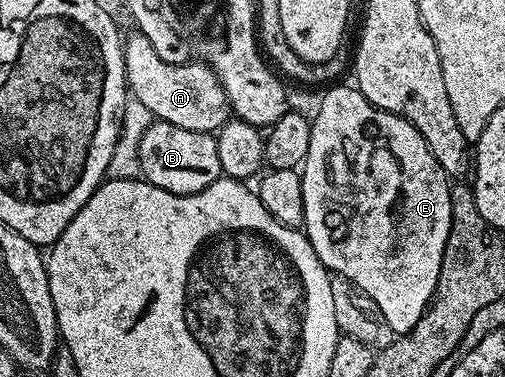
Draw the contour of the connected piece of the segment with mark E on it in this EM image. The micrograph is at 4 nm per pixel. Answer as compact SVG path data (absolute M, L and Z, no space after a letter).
M356 86L349 88L333 88L321 100L317 108L317 117L312 117L309 129L311 130L311 146L307 146L307 158L300 169L301 181L303 182L303 206L305 207L305 223L303 231L305 237L311 242L319 262L328 268L330 273L347 278L356 288L363 290L383 310L383 318L391 326L394 334L412 332L415 322L425 314L433 293L437 290L437 279L443 262L443 250L447 246L447 234L451 230L451 187L450 177L439 166L435 154L427 146L423 134L411 126L401 116L390 112L384 112L382 108L376 108L368 98L357 89Z

